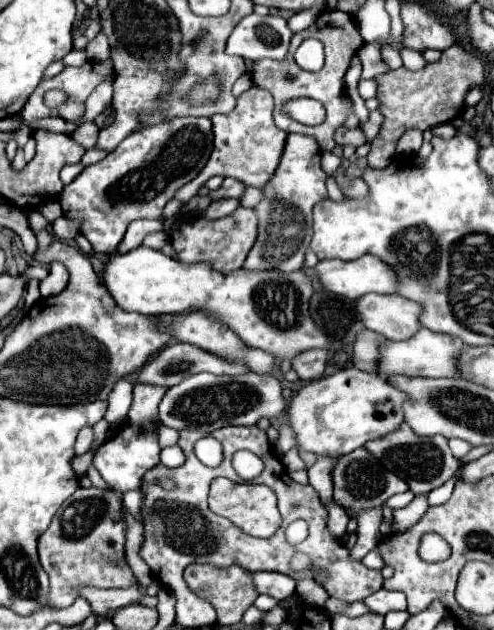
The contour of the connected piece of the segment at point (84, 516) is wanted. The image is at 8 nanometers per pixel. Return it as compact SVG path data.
M78 487L56 511L50 529L38 537L38 557L50 577L50 603L56 609L76 601L80 587L130 587L134 573L126 565L126 523L122 521L122 493L98 487Z

